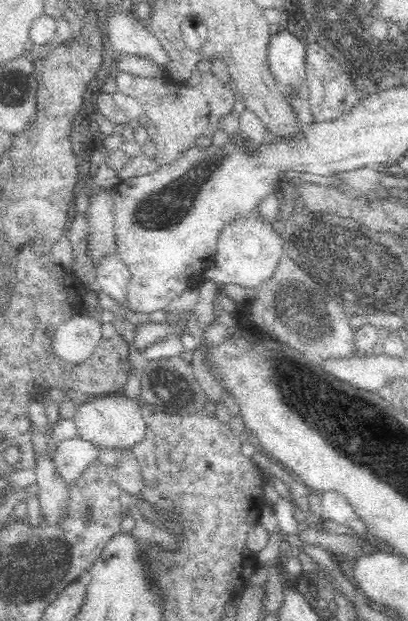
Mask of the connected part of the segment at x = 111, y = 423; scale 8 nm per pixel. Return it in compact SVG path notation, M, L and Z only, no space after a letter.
M122 393L94 396L87 401L79 401L73 419L78 438L89 442L98 452L132 450L144 438L145 426L140 404Z

